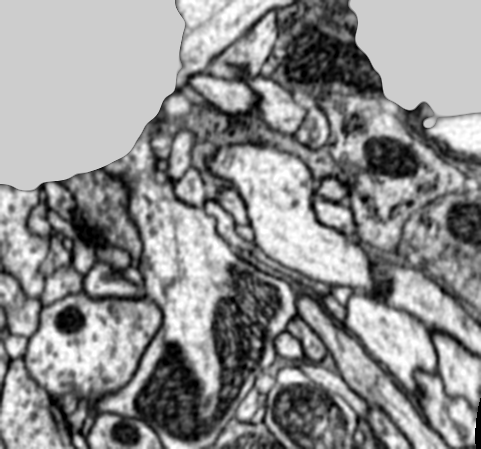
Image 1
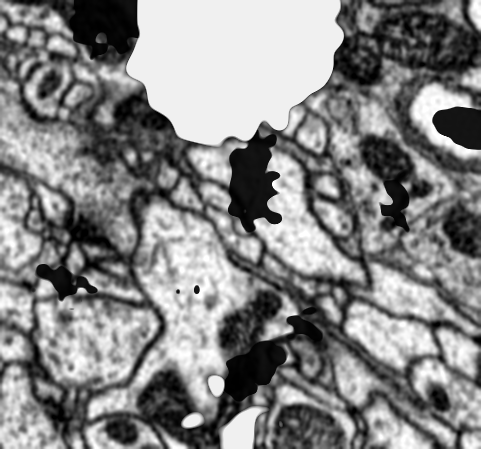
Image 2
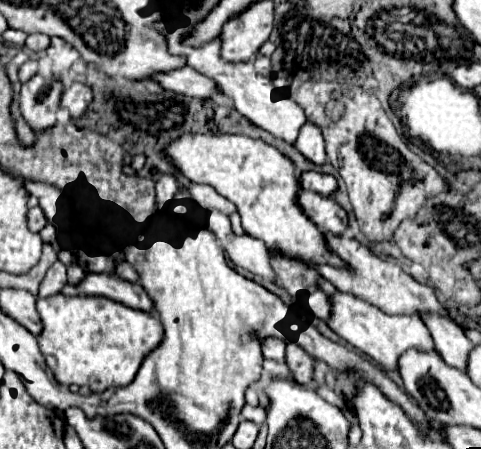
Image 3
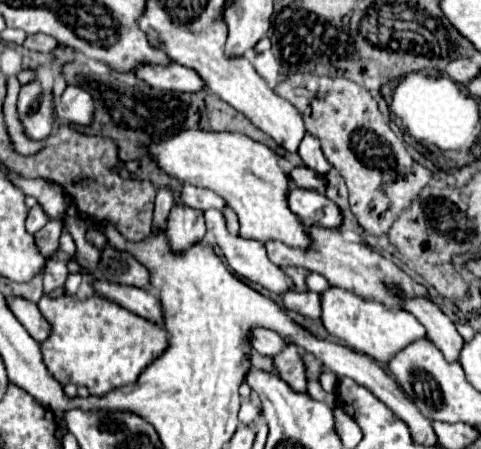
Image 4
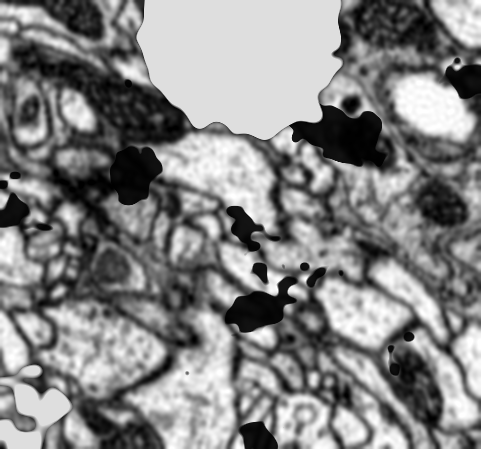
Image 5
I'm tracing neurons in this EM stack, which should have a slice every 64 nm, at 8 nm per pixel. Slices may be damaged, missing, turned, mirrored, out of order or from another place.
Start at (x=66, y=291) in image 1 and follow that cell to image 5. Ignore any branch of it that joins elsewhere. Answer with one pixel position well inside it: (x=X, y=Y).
(x=56, y=268)

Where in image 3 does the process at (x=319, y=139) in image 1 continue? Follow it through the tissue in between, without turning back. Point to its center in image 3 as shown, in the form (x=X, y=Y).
(x=311, y=142)

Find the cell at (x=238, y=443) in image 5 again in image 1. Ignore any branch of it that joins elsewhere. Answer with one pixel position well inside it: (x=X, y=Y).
(x=247, y=409)

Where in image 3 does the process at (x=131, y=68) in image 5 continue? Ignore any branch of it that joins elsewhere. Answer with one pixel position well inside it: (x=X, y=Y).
(x=188, y=82)

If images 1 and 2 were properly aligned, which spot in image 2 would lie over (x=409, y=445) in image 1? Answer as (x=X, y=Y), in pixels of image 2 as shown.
(x=415, y=436)

